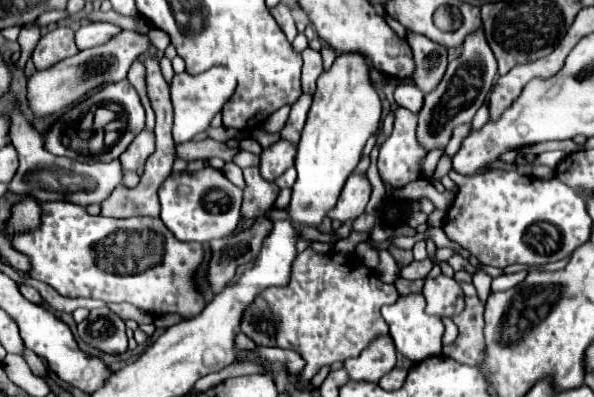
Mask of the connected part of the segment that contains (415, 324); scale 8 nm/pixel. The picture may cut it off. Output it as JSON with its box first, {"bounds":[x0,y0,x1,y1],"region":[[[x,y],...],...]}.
{"bounds":[382,294,444,362],"region":[[[406,294],[400,296],[392,306],[382,308],[382,316],[386,324],[390,326],[390,336],[396,344],[396,350],[404,354],[412,362],[426,360],[430,356],[438,356],[442,352],[442,334],[444,334],[444,324],[438,316],[432,316],[426,312],[426,298],[422,294]]]}

